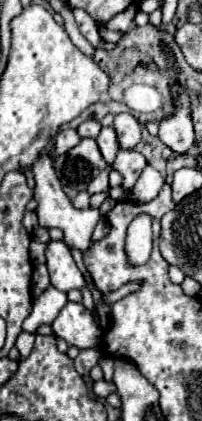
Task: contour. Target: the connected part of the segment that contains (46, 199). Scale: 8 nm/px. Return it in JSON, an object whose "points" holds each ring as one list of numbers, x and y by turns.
{"points":[[44,150,40,154,40,160,36,160,36,164,32,164,32,174,34,174,34,198,38,200,38,224,44,226,44,228,60,228,64,232,64,242,68,246,74,246,78,248,80,252,88,250,92,240,92,232,94,232,94,226,100,222,102,214,100,214,100,208,86,208,86,210,78,210,70,204,68,196,64,194,62,190,62,184,54,172,54,158,48,154,48,150]]}

